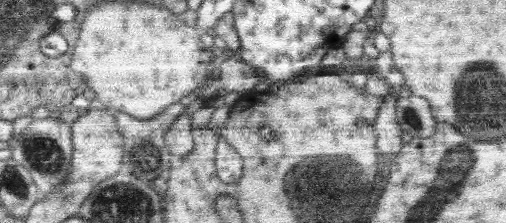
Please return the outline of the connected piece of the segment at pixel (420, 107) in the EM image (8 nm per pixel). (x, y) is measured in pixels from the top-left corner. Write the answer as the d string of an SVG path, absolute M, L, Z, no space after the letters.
M416 95L397 97L396 122L410 138L429 138L436 132L437 123L430 112L430 103Z

